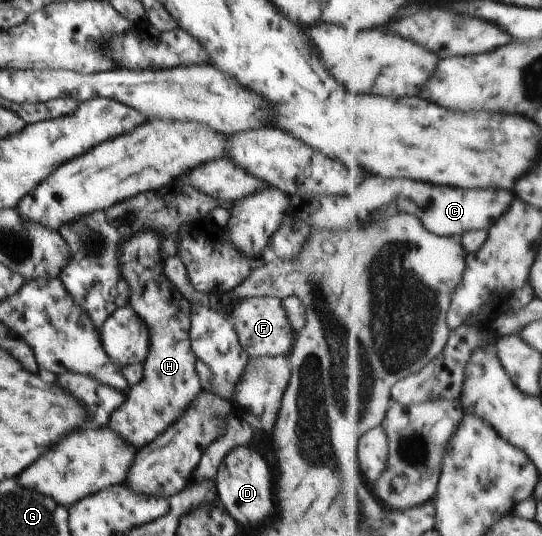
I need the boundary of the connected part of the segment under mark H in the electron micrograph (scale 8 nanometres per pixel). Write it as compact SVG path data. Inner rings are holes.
M149 230L124 240L120 264L132 293L128 305L148 327L150 348L142 364L144 376L141 382L129 388L125 402L111 414L109 428L127 444L133 444L133 448L141 448L141 442L153 442L183 416L183 410L201 392L201 382L189 339L192 304L163 275L164 260L160 256L158 235Z

